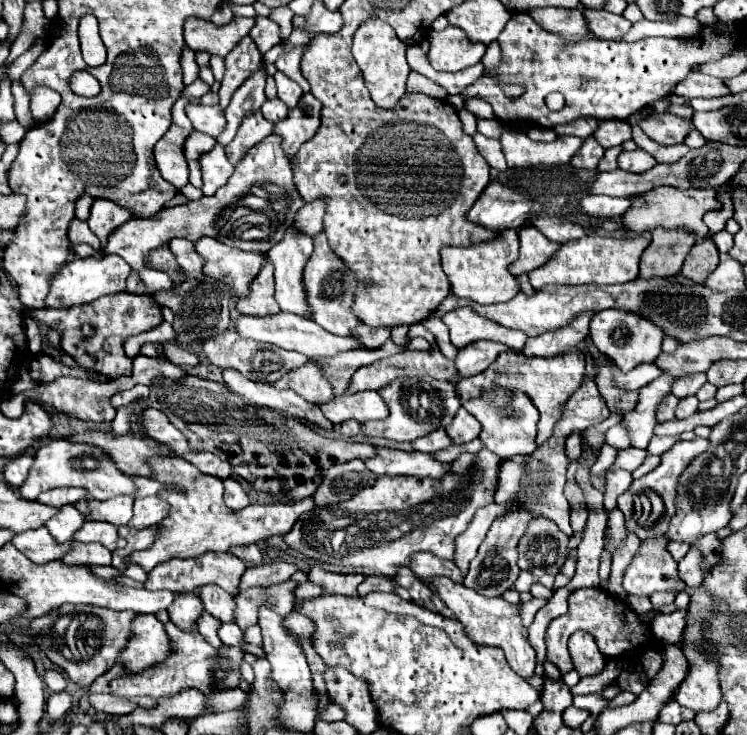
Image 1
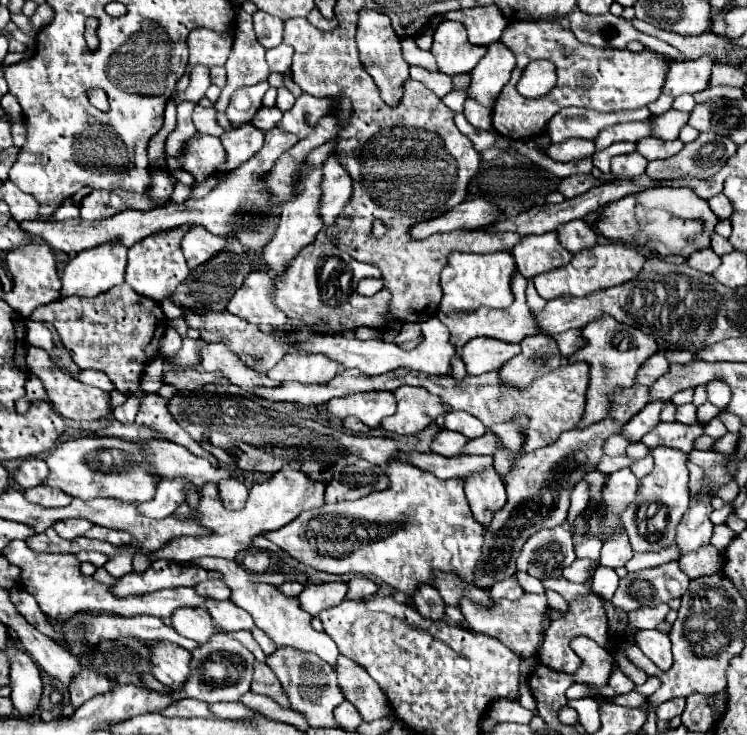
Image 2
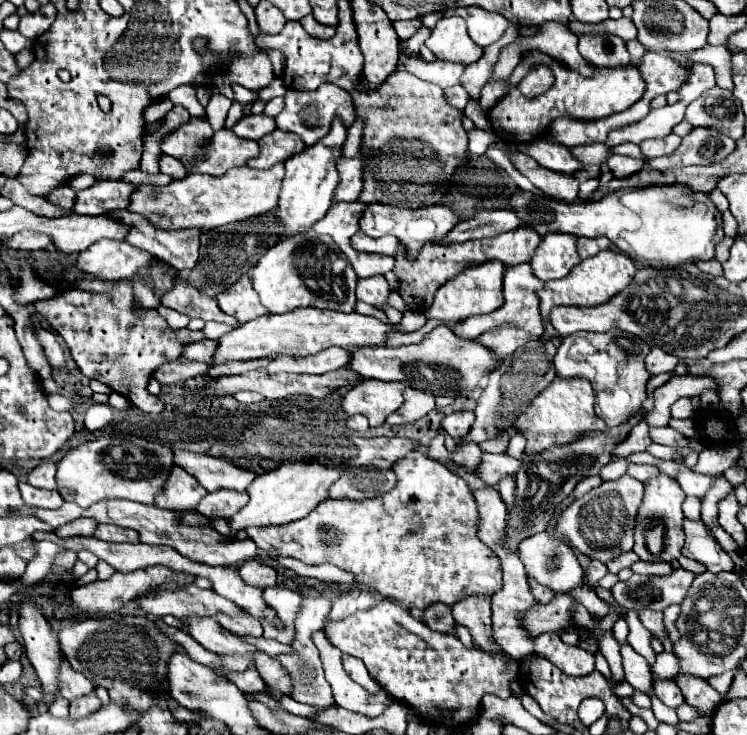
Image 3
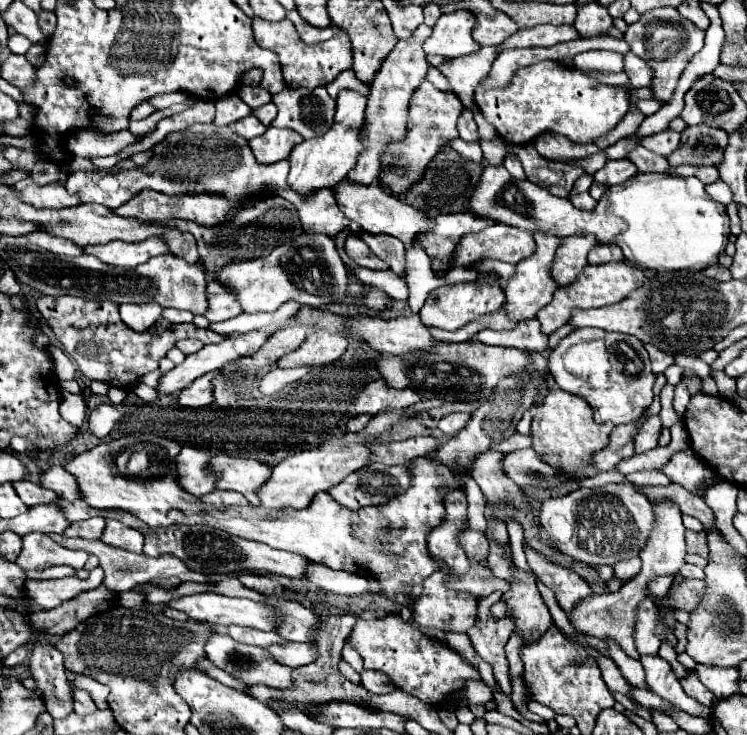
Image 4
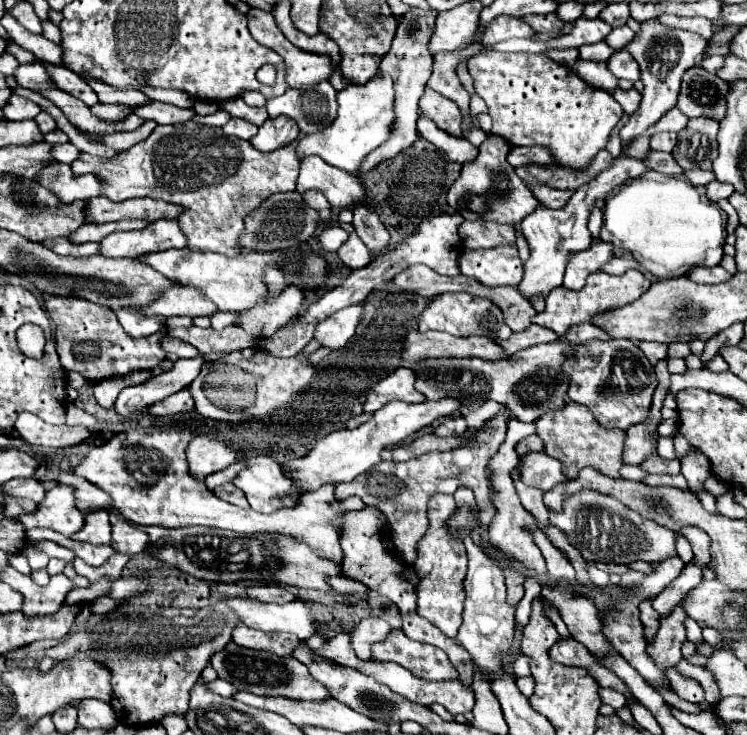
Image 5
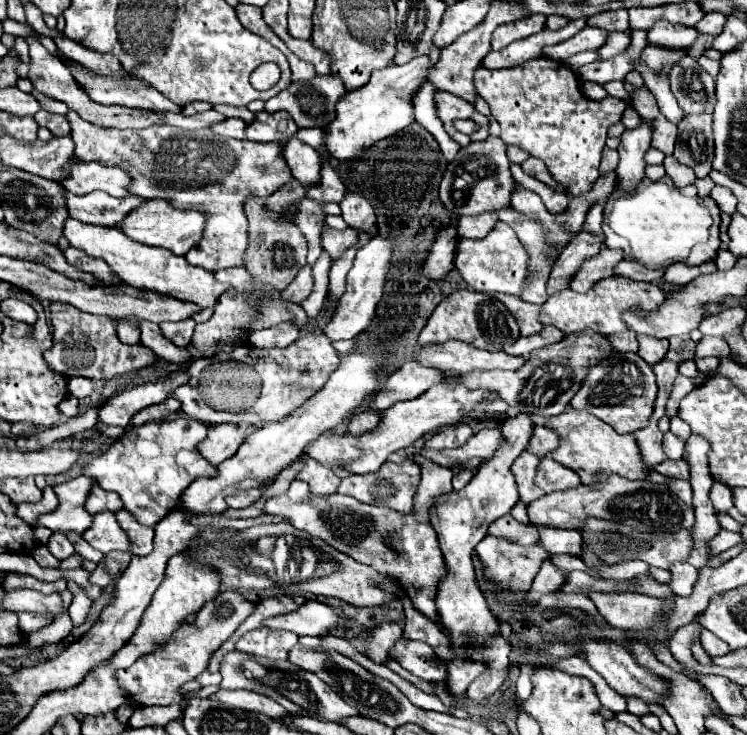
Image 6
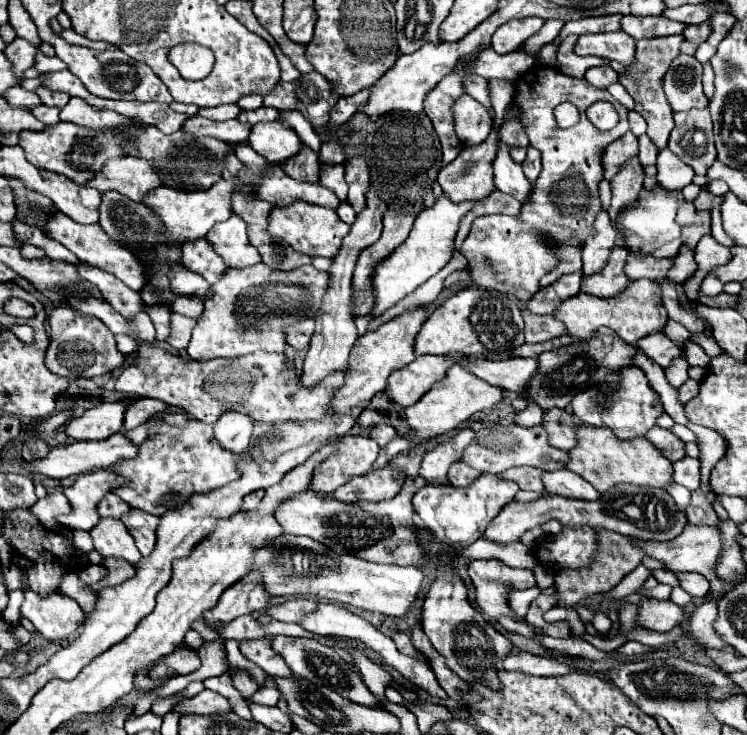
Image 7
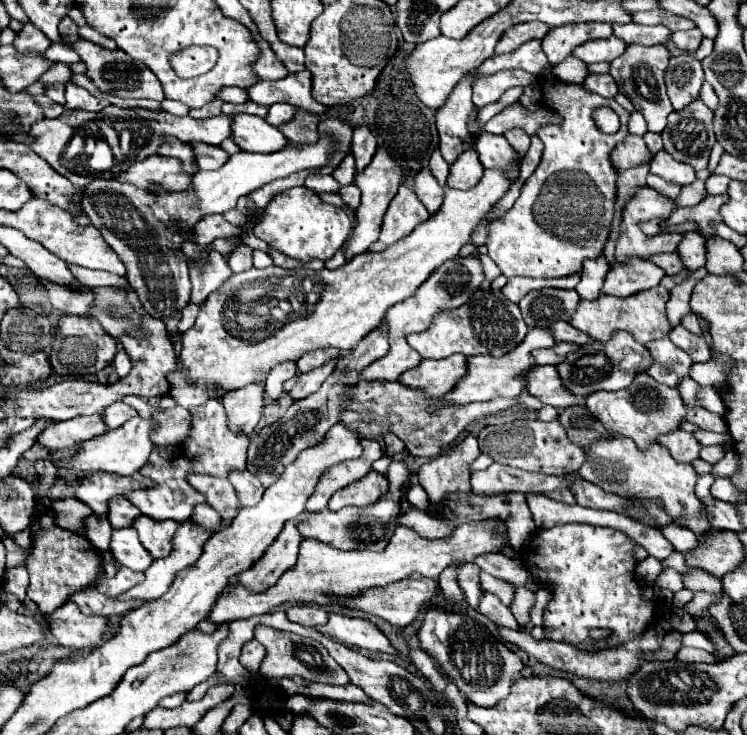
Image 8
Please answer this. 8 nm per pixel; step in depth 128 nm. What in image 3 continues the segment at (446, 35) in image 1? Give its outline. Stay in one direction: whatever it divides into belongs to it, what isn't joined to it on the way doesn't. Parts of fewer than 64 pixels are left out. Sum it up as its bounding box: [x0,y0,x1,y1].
[426,16,484,64]

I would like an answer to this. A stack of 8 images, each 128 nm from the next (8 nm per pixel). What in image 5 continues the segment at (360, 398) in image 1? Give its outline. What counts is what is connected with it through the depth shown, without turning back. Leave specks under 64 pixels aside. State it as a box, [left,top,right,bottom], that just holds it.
[364,368,426,412]

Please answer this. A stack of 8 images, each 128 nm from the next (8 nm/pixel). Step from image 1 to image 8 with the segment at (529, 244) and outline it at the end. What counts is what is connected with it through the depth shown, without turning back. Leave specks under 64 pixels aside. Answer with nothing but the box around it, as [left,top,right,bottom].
[604,258,666,298]

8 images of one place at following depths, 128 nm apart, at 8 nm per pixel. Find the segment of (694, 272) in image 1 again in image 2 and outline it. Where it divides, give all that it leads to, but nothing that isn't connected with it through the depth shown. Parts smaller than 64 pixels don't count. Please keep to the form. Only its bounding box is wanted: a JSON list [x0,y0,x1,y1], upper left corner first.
[686,248,720,274]

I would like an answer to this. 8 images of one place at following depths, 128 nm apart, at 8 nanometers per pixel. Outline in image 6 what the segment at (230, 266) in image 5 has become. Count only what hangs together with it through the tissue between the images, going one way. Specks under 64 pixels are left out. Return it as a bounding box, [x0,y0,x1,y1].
[64,218,226,308]

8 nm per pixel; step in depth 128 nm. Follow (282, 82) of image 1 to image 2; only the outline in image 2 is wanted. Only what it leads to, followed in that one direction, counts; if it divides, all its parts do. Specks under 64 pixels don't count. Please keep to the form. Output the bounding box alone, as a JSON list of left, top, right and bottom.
[276,86,294,110]

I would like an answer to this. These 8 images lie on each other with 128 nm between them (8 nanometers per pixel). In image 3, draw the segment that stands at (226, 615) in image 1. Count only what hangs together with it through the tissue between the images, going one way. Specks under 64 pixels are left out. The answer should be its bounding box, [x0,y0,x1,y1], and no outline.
[218,614,262,638]

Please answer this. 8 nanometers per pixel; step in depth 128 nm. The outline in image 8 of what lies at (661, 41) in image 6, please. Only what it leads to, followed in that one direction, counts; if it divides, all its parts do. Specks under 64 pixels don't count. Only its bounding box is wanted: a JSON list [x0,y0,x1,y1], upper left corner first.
[610,44,672,132]

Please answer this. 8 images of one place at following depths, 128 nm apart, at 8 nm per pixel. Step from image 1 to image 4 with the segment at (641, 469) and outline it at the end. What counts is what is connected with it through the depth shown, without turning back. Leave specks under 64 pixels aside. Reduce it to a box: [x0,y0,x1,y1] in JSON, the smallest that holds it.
[626,472,672,486]

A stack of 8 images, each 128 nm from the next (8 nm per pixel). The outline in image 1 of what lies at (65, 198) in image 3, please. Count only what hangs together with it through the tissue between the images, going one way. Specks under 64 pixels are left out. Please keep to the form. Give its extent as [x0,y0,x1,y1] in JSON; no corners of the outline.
[68,218,100,250]

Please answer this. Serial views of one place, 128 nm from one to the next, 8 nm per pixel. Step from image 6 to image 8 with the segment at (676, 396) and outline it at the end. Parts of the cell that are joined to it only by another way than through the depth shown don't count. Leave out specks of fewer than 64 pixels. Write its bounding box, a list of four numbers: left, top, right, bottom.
[700,388,726,416]

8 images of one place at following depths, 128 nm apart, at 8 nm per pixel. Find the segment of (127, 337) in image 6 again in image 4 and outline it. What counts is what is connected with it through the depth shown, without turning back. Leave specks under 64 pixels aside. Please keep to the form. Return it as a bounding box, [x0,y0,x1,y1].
[120,304,162,332]

